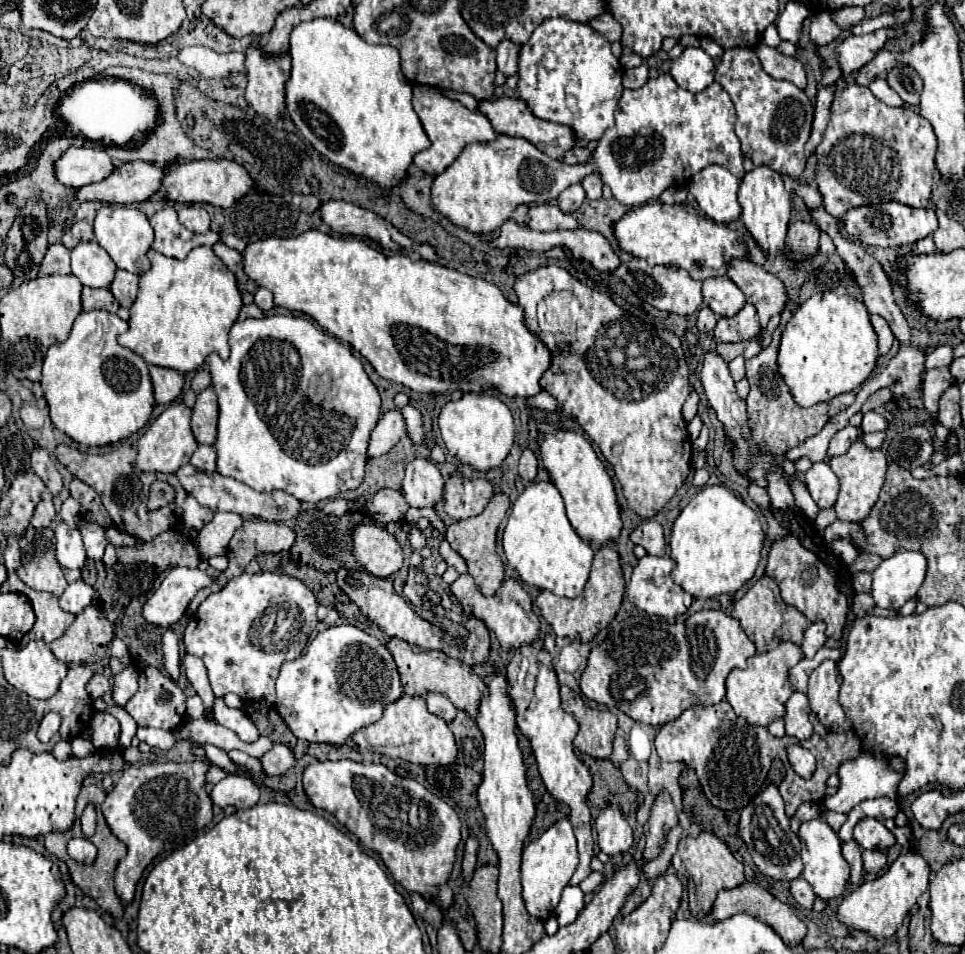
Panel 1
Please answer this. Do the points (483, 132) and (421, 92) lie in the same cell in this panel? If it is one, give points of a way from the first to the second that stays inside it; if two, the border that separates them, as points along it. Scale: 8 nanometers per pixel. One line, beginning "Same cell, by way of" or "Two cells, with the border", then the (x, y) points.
Same cell, by way of (474, 131)

